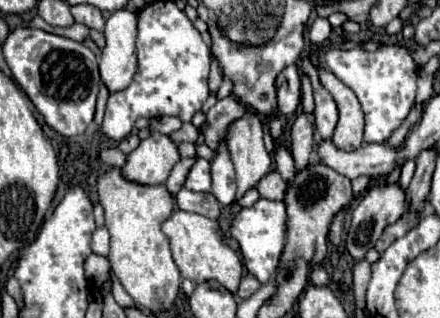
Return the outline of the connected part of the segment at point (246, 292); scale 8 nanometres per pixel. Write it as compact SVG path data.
M244 276L242 278L242 282L240 282L240 288L238 288L238 298L240 300L246 300L246 298L250 298L256 290L260 288L260 282L254 278L254 276Z

